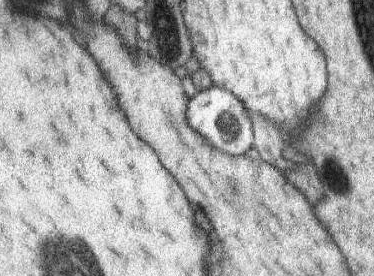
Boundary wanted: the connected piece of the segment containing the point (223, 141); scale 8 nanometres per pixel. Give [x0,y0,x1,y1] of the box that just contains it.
[189,84,256,156]

